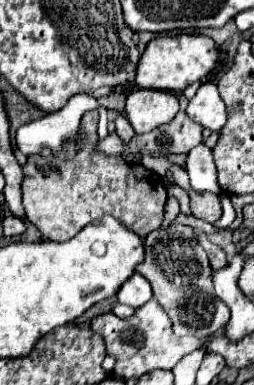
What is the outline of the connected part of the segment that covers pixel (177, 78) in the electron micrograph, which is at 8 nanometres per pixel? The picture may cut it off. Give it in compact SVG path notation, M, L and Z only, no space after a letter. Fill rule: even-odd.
M177 35L177 37L157 37L145 47L135 83L141 89L157 91L183 91L195 81L201 81L217 63L217 45L205 35Z

